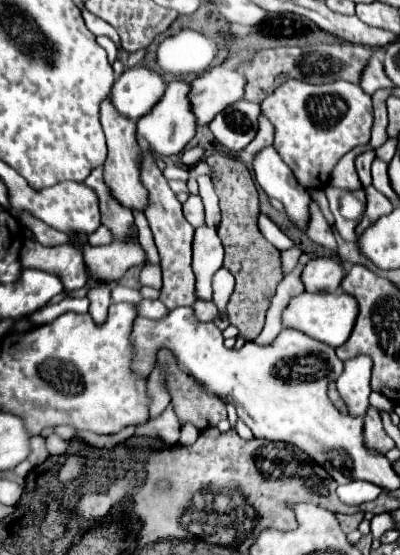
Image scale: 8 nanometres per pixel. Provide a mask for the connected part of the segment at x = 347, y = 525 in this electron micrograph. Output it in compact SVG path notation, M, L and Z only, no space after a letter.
M338 513L336 519L340 521L340 527L342 527L344 533L352 533L352 531L358 529L360 521L364 519L364 513L354 513L354 515L342 515L342 513Z

